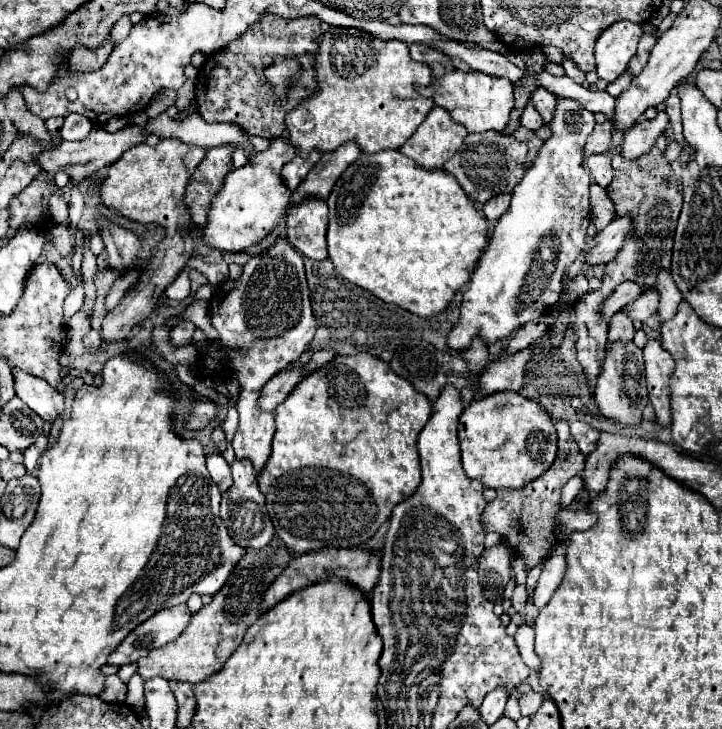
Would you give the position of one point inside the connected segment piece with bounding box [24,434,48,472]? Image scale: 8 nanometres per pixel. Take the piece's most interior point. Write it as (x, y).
(31, 456)

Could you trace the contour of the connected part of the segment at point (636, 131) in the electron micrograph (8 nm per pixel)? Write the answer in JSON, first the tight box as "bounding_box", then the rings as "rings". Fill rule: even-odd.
{"bounding_box":[620,112,668,160],"rings":[[[658,112],[658,116],[654,120],[644,120],[644,122],[638,122],[636,126],[632,126],[626,134],[624,134],[624,142],[622,142],[622,150],[620,154],[628,160],[636,160],[640,158],[642,154],[646,154],[656,138],[668,130],[668,114],[666,112]]]}

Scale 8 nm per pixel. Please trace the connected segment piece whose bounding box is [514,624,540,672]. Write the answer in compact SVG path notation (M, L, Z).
M520 624L514 638L516 638L516 644L518 644L518 650L520 650L524 664L530 670L540 672L540 658L534 652L534 628L528 626L528 624Z

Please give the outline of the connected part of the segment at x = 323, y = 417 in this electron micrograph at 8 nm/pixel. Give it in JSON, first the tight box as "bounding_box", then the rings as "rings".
{"bounding_box":[258,352,432,554],"rings":[[[362,352],[356,356],[334,356],[334,360],[328,362],[324,368],[302,378],[300,384],[290,392],[290,396],[274,412],[276,434],[274,434],[274,442],[272,442],[272,456],[258,476],[258,486],[260,486],[260,492],[266,496],[266,508],[268,508],[272,522],[274,522],[276,536],[296,554],[316,552],[322,548],[358,548],[358,546],[364,546],[378,532],[378,528],[390,518],[394,506],[400,504],[402,500],[408,500],[416,492],[416,488],[420,486],[420,458],[418,458],[416,440],[418,440],[420,430],[428,422],[430,414],[432,414],[432,404],[428,402],[428,398],[424,394],[416,392],[416,388],[408,380],[400,378],[390,368],[390,364],[382,362],[380,358],[374,358],[372,354]]]}

